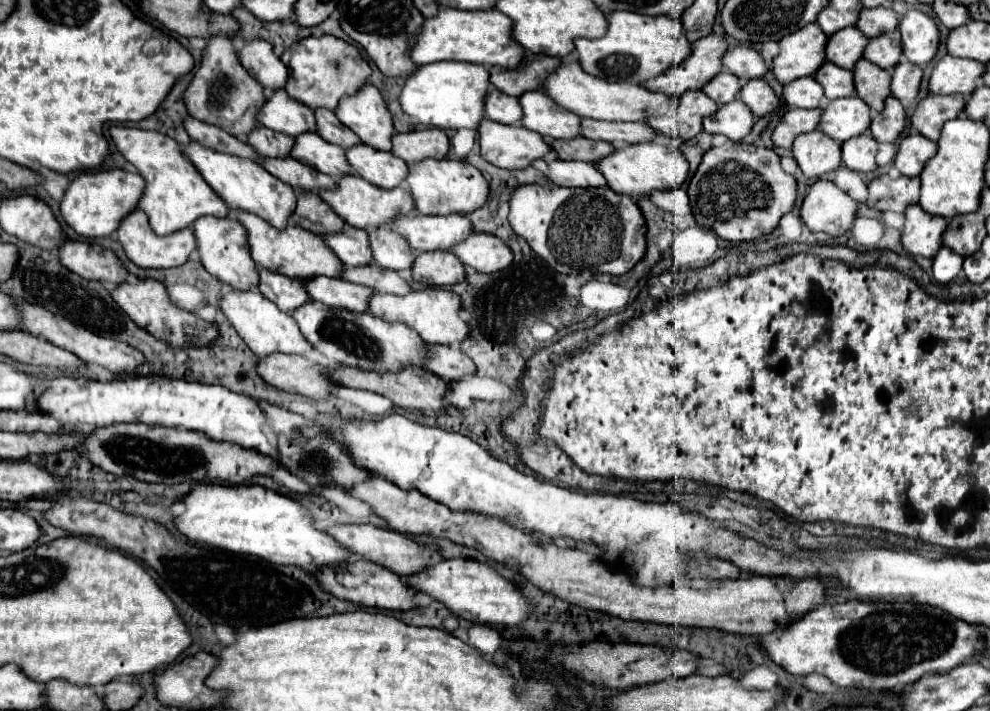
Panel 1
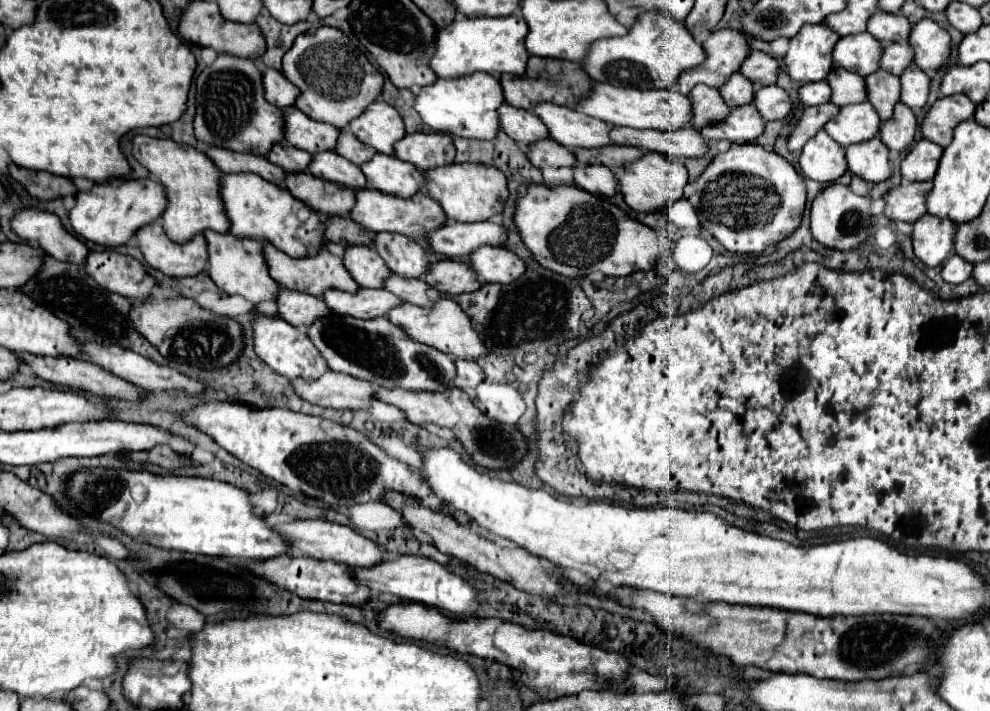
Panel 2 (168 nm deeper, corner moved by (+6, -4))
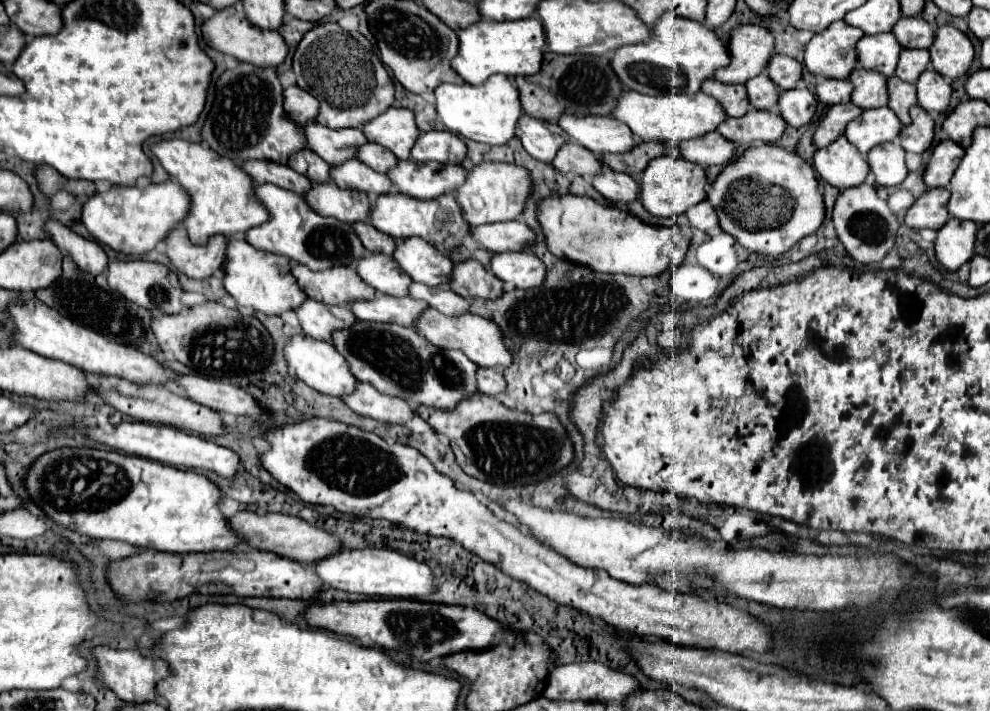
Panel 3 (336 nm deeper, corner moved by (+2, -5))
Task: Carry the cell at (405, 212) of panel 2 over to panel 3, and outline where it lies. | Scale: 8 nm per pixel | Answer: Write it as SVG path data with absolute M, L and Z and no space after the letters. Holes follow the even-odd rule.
M381 194L371 206L369 222L395 240L419 236L433 244L439 252L451 252L453 248L457 248L469 230L467 222L463 222L463 216L459 214L459 206L453 194L443 194L437 200L417 200L405 194Z

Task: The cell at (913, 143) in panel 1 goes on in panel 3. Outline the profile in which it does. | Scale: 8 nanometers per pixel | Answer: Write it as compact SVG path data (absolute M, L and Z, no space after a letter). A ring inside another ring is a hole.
M941 140L933 152L931 158L925 166L923 172L923 182L929 188L939 188L947 186L951 180L951 174L955 172L955 166L959 164L959 158L963 156L963 148L951 140Z

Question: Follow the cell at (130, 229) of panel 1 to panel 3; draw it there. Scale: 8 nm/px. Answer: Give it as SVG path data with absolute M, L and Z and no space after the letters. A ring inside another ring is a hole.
M177 226L167 234L163 242L167 246L165 254L173 264L175 272L185 274L189 278L197 278L197 280L209 278L215 270L223 266L227 236L217 234L207 244L195 246L189 242L183 226Z

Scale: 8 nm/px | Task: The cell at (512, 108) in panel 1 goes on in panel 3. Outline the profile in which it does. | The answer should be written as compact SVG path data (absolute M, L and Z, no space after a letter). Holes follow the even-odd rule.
M523 114L517 122L517 136L523 148L541 162L551 162L559 146L569 142L567 134L557 124L537 120L527 114Z

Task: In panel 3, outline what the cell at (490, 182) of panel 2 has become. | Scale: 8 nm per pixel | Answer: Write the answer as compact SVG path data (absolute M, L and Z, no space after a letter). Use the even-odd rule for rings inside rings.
M483 162L465 174L465 182L457 188L457 202L469 226L479 226L489 222L515 220L521 214L529 192L531 180L525 168L503 162Z

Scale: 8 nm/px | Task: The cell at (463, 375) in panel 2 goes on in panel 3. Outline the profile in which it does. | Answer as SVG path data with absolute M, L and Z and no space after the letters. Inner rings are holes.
M477 368L477 390L483 394L499 394L505 390L505 378L499 368Z

